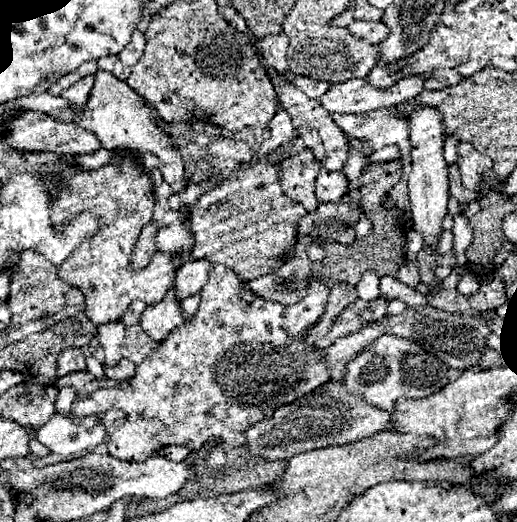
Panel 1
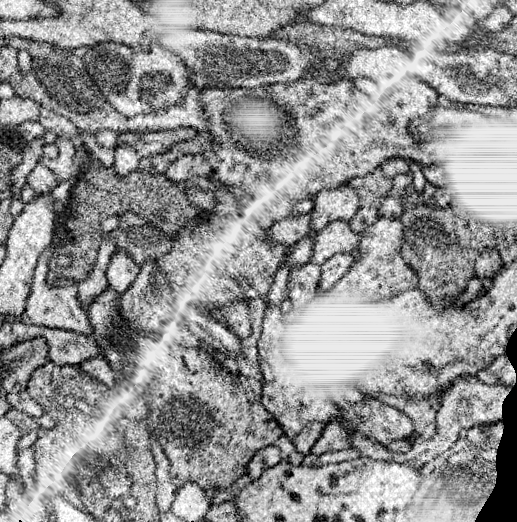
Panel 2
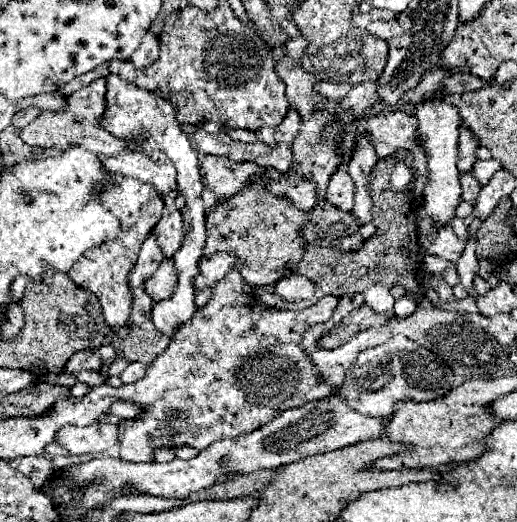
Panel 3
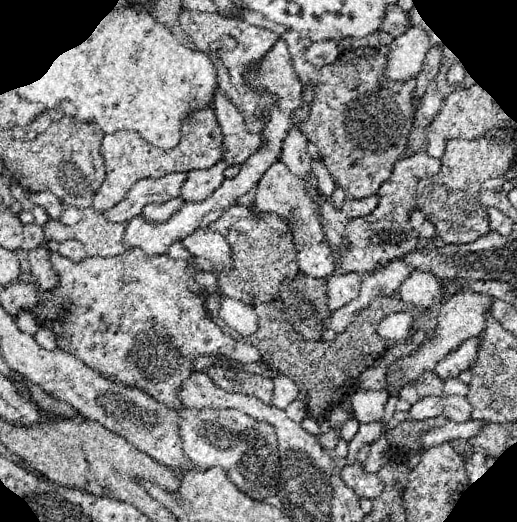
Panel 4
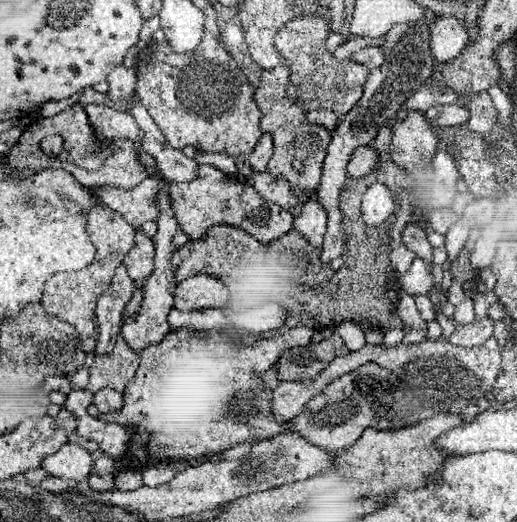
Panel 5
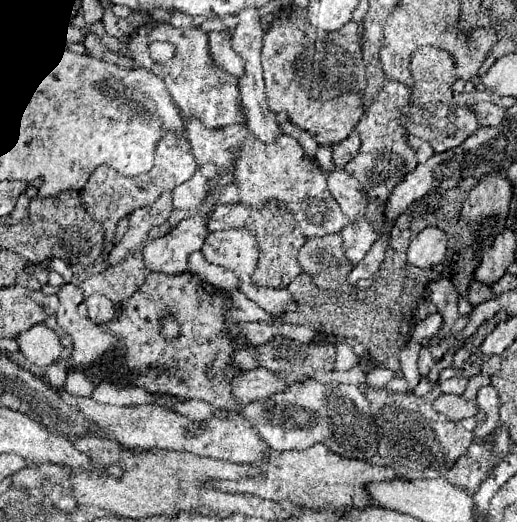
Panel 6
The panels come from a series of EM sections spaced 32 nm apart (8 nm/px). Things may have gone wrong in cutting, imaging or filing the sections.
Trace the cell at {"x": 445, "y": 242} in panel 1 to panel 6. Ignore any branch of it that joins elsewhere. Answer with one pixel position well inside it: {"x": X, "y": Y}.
{"x": 432, "y": 325}

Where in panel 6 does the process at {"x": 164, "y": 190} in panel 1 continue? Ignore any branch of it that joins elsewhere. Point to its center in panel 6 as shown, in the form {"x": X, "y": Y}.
{"x": 188, "y": 196}

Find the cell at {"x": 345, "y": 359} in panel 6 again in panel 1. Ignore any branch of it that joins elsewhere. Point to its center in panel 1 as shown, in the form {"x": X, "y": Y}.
{"x": 369, "y": 289}

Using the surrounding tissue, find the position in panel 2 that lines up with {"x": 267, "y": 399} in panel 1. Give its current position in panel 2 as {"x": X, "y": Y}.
{"x": 261, "y": 99}

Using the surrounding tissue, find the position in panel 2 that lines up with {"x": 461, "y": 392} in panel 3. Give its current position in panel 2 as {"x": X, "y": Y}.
{"x": 86, "y": 40}

